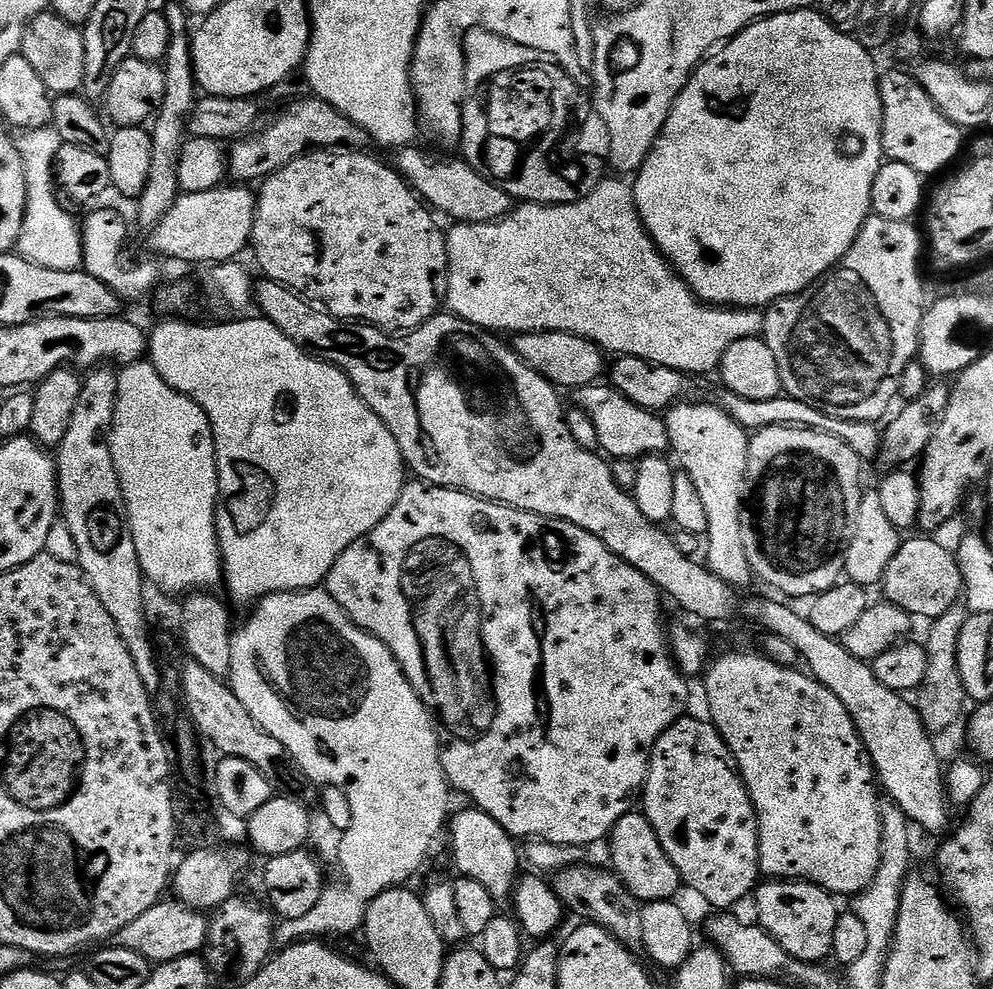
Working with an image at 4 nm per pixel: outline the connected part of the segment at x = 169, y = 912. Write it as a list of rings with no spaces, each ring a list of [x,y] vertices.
[[[164,898],[160,903],[150,906],[146,914],[134,918],[130,926],[122,926],[122,930],[116,932],[114,940],[119,947],[134,950],[149,962],[165,964],[174,958],[197,955],[204,947],[207,933],[208,916],[201,909],[181,904],[175,898]]]

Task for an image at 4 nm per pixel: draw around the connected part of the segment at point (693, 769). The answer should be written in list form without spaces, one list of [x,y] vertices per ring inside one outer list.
[[[692,714],[685,715],[676,720],[658,738],[658,742],[652,747],[652,761],[648,764],[648,776],[644,780],[642,789],[642,815],[654,826],[654,834],[658,834],[658,842],[662,842],[662,850],[666,850],[666,858],[674,862],[674,870],[678,870],[681,881],[688,884],[705,900],[708,904],[713,904],[713,909],[728,910],[731,904],[736,904],[739,900],[744,900],[753,895],[758,881],[761,879],[760,870],[760,828],[756,825],[756,808],[752,805],[752,800],[748,797],[748,791],[744,785],[744,779],[740,777],[740,769],[736,766],[736,759],[732,757],[732,752],[726,746],[726,742],[721,738],[720,732],[707,719],[695,720]]]

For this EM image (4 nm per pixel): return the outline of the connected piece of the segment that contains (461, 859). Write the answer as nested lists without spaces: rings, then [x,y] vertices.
[[[467,806],[460,813],[453,815],[450,820],[450,832],[452,828],[452,860],[456,863],[459,875],[466,880],[482,882],[486,886],[486,891],[490,893],[490,898],[498,902],[508,902],[512,899],[514,885],[521,871],[522,852],[518,847],[514,837],[490,814],[486,814],[482,809],[475,806]]]

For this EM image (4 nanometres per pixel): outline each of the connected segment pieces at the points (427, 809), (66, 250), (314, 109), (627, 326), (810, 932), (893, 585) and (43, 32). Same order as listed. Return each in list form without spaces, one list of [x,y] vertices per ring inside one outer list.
[[[323,587],[306,588],[303,592],[271,592],[263,597],[251,609],[252,617],[244,624],[244,629],[237,631],[232,637],[232,675],[230,685],[234,694],[238,696],[254,722],[266,730],[266,734],[278,738],[282,746],[298,762],[298,766],[308,775],[308,779],[316,786],[328,786],[333,782],[335,787],[342,788],[352,803],[354,812],[354,822],[352,831],[343,833],[340,838],[340,849],[336,856],[340,859],[340,872],[345,876],[344,884],[329,883],[325,887],[322,898],[318,898],[318,903],[310,914],[302,914],[302,918],[293,920],[280,920],[274,928],[274,940],[277,945],[287,946],[297,938],[328,938],[324,936],[348,936],[351,932],[359,933],[364,926],[364,915],[368,909],[368,904],[378,894],[382,894],[388,888],[404,886],[409,883],[408,879],[419,870],[424,864],[424,859],[428,856],[428,851],[432,848],[432,843],[436,840],[436,835],[440,831],[445,831],[450,820],[448,812],[448,792],[450,785],[446,774],[442,770],[440,761],[440,749],[442,747],[439,738],[436,737],[436,726],[428,708],[418,698],[418,694],[410,686],[406,674],[400,668],[400,663],[394,658],[394,654],[378,638],[374,638],[352,621],[348,615],[340,609],[338,602]]]
[[[51,126],[33,128],[21,136],[18,147],[26,170],[26,210],[19,255],[50,270],[77,270],[84,263],[84,238],[78,220],[72,217],[75,215],[62,203],[54,179],[56,155],[62,143],[58,130]]]
[[[307,98],[296,100],[284,116],[280,116],[268,129],[257,131],[251,136],[235,141],[228,152],[228,171],[231,179],[236,182],[263,181],[273,172],[284,168],[291,160],[297,160],[312,150],[364,150],[369,147],[370,141],[366,130],[362,130],[346,114],[334,110],[325,100]]]
[[[608,178],[601,179],[598,187],[592,189],[592,192],[584,200],[579,200],[573,204],[566,204],[563,202],[552,202],[547,206],[544,204],[529,204],[527,202],[521,203],[511,214],[504,217],[502,220],[495,220],[492,224],[457,224],[451,225],[452,229],[447,229],[446,239],[448,242],[448,295],[446,297],[446,308],[449,313],[458,318],[462,318],[466,322],[470,322],[479,328],[487,328],[488,331],[497,334],[505,334],[504,332],[512,332],[511,334],[523,334],[526,332],[565,332],[566,334],[574,334],[586,338],[590,342],[594,342],[600,348],[603,348],[605,353],[619,354],[620,356],[633,356],[634,358],[642,358],[651,364],[658,366],[666,366],[670,370],[678,370],[679,372],[687,372],[689,374],[696,374],[695,372],[712,372],[715,373],[719,369],[722,362],[722,354],[726,354],[726,350],[730,350],[730,346],[734,346],[734,342],[742,342],[746,338],[754,338],[755,336],[763,337],[764,335],[764,312],[759,308],[717,308],[713,305],[704,303],[688,289],[688,283],[680,277],[679,272],[669,264],[668,259],[662,255],[656,248],[656,243],[650,238],[650,234],[644,228],[642,218],[636,209],[636,193],[631,187],[628,188],[620,180],[608,180]]]
[[[772,878],[764,883],[754,892],[755,919],[760,927],[766,929],[782,946],[782,950],[786,950],[795,960],[804,960],[807,964],[827,961],[832,956],[834,926],[838,915],[837,901],[832,893],[808,880]]]
[[[919,534],[913,540],[905,539],[900,545],[898,554],[894,554],[890,566],[882,581],[883,599],[889,604],[898,606],[913,618],[921,616],[924,622],[937,620],[946,610],[957,607],[964,595],[962,570],[956,561],[955,551],[951,547],[932,540],[931,535]]]
[[[49,10],[38,14],[26,26],[26,34],[22,38],[20,52],[34,66],[38,78],[56,96],[70,96],[79,93],[84,87],[86,74],[86,42],[84,33],[77,25],[57,16]]]

